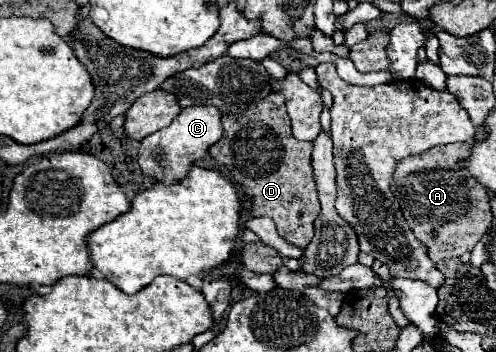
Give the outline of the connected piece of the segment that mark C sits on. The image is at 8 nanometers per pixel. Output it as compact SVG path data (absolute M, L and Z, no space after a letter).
M190 106L184 108L170 126L146 136L140 140L138 150L138 164L144 170L144 174L156 178L162 184L174 184L186 176L190 166L202 158L208 148L218 142L222 136L222 124L220 124L220 112L218 108L202 108L202 106Z

